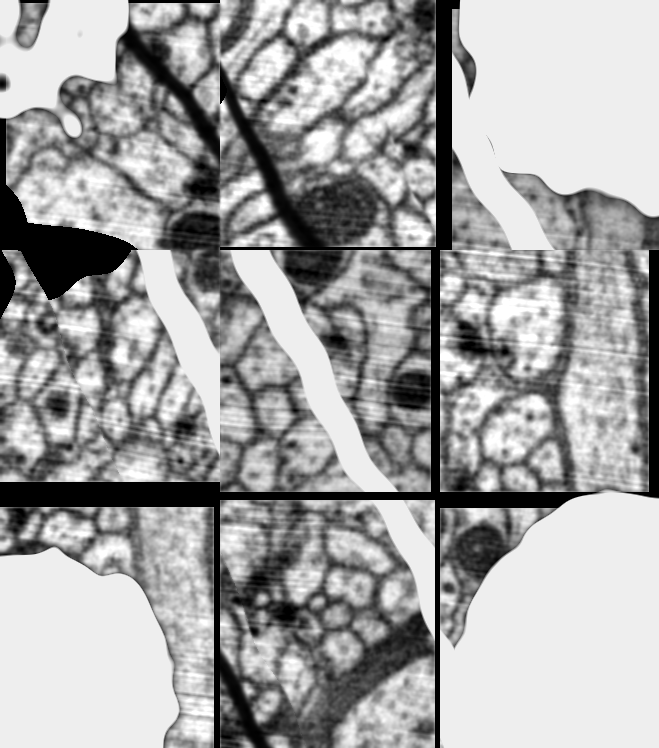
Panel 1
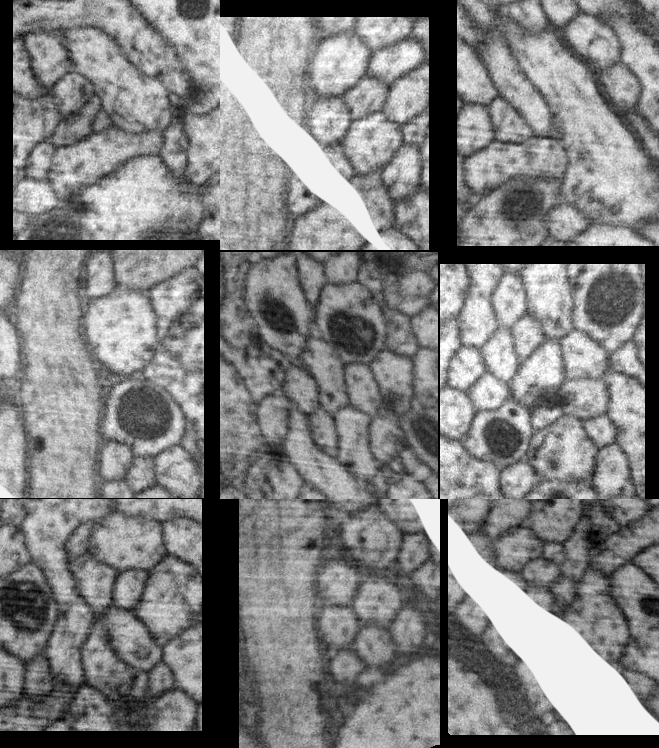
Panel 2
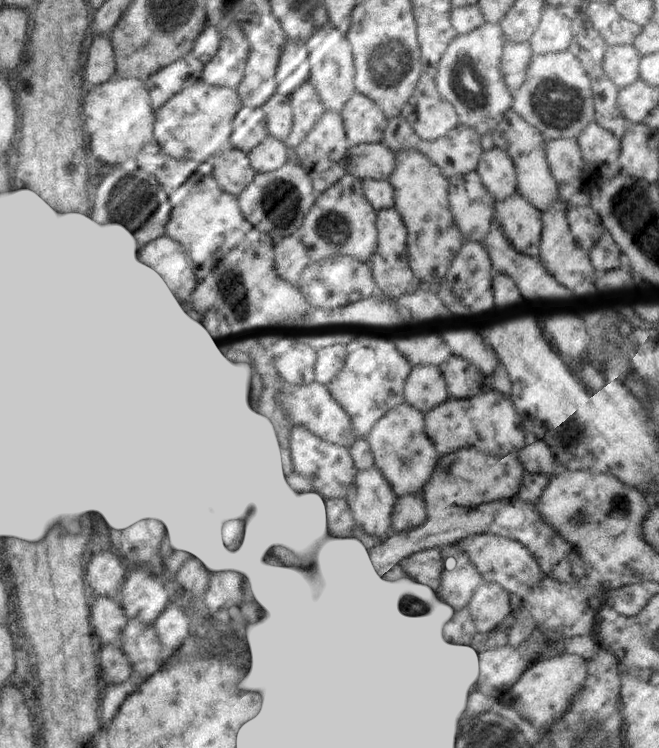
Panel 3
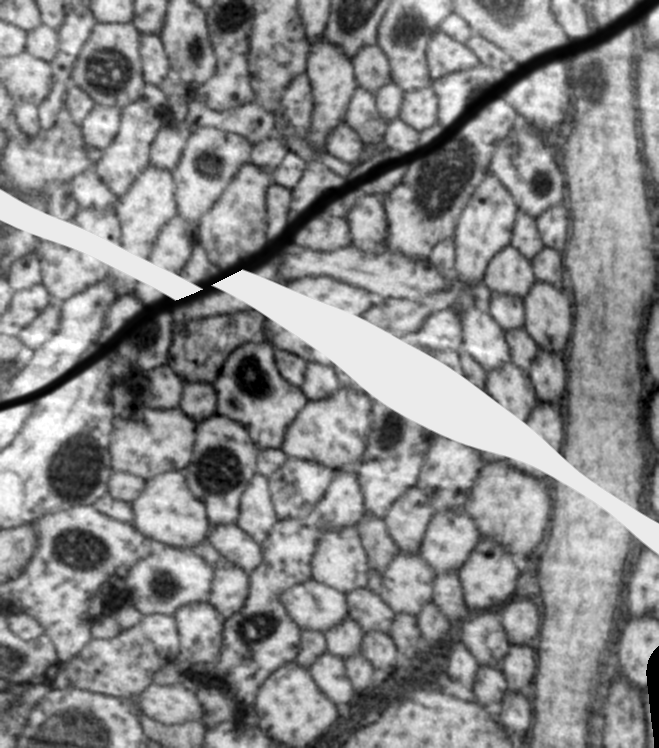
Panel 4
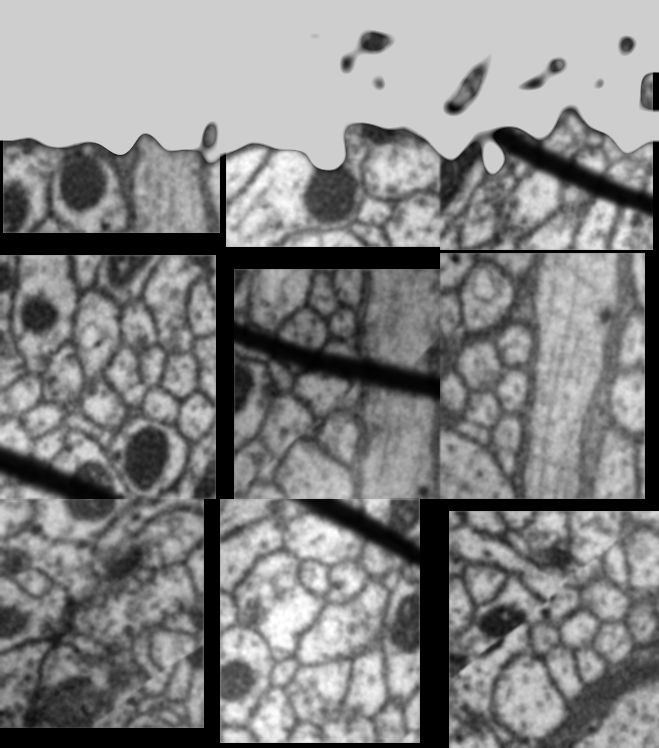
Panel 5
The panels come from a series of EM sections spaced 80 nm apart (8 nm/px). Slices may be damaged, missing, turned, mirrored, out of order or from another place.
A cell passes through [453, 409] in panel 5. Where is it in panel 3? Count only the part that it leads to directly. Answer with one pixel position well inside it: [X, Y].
[171, 627]

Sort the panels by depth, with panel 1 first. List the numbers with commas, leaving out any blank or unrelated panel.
1, 2, 3, 5, 4

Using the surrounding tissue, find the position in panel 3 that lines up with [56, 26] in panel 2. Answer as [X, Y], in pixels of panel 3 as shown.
[467, 534]

